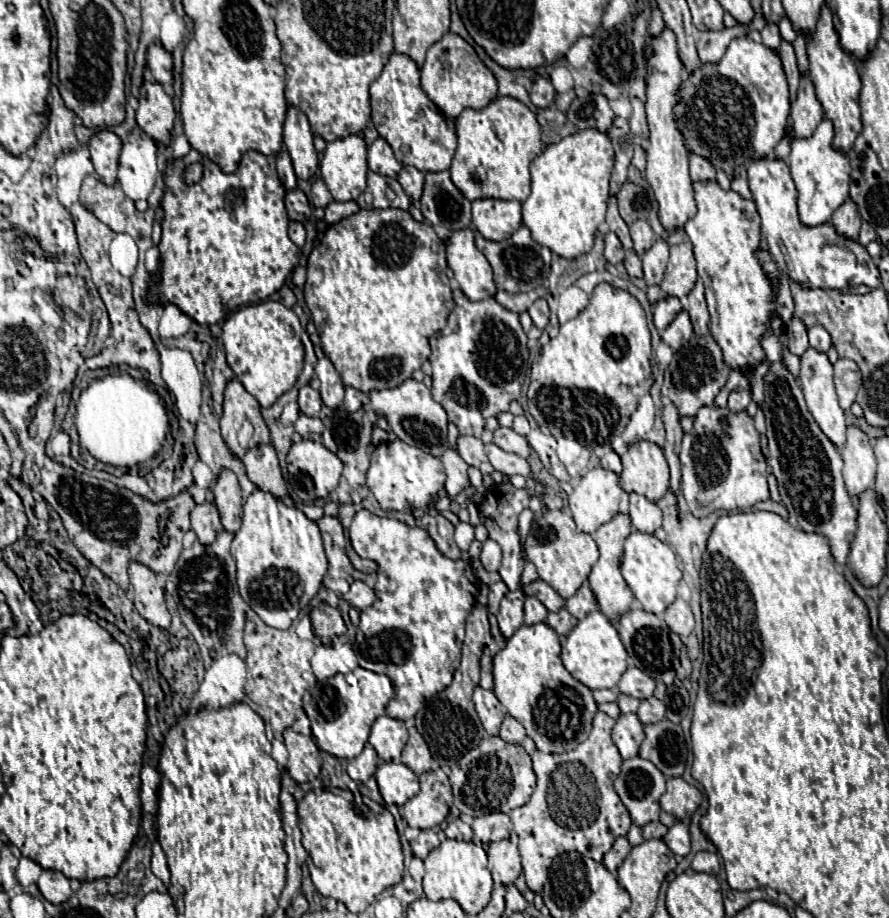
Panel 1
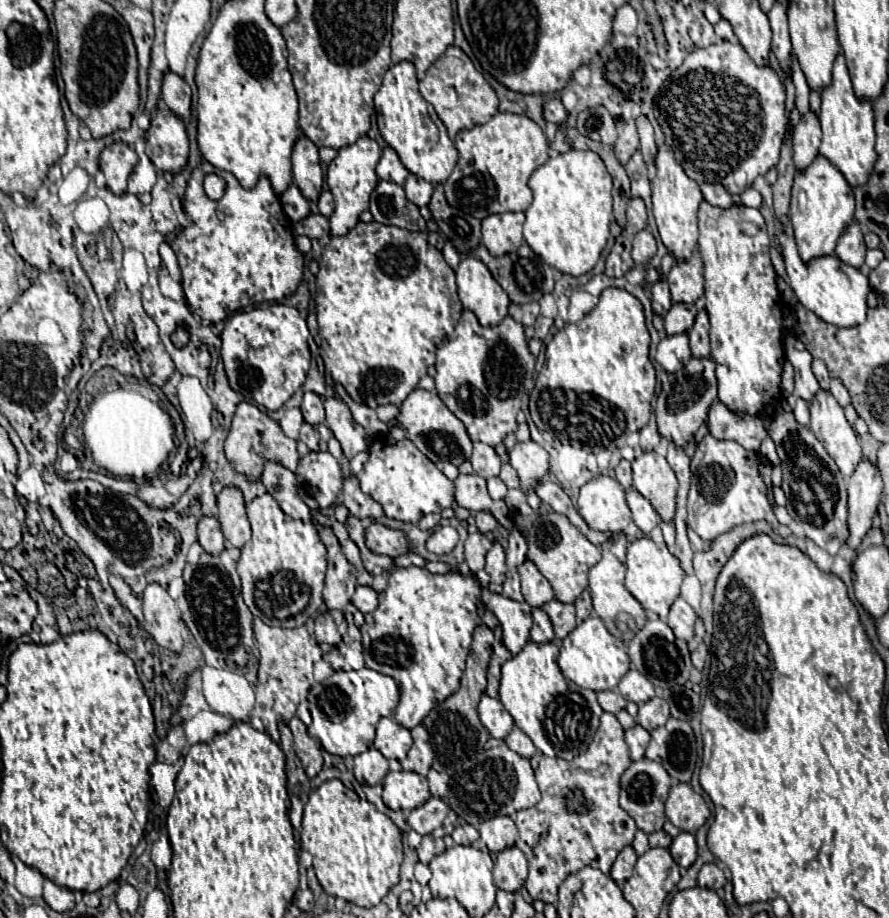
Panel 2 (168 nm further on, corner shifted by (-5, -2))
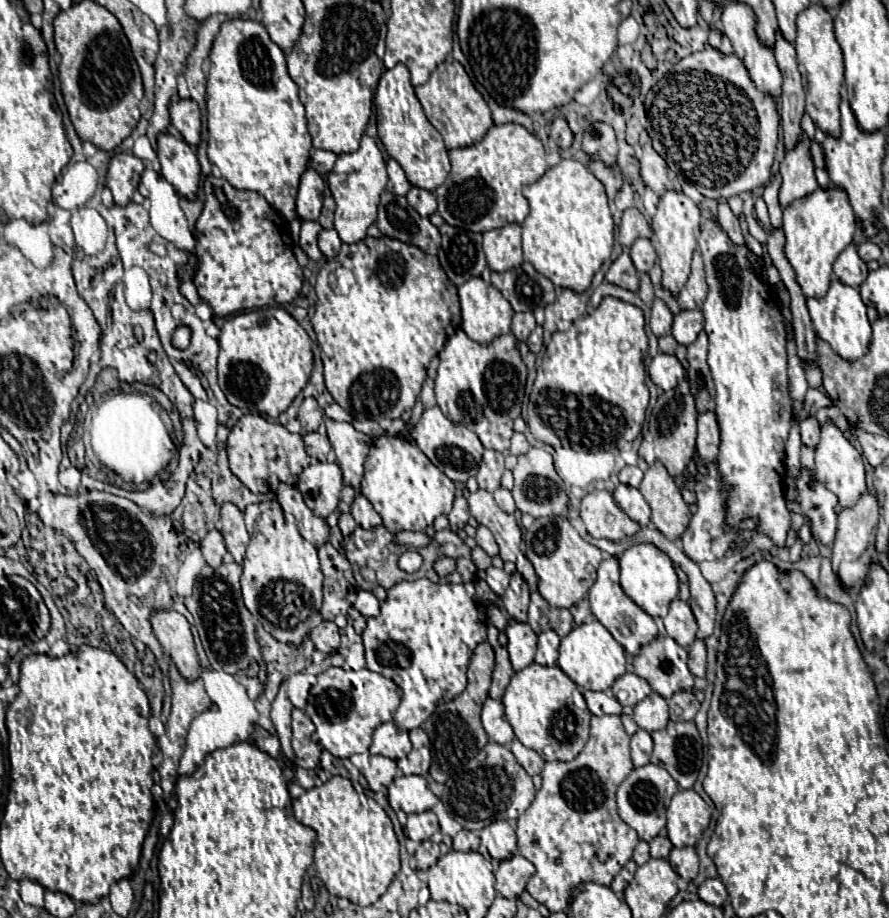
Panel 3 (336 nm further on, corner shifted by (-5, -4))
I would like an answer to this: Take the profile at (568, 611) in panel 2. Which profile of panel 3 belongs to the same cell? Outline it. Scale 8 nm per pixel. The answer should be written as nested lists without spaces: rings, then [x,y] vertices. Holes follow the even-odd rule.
[[[531,591],[531,603],[529,603],[529,621],[531,629],[535,633],[553,629],[559,637],[565,637],[573,627],[573,617],[567,609],[551,607],[537,591]]]

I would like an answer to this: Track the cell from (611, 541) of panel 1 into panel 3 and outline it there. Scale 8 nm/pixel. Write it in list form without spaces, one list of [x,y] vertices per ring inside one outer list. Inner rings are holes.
[[[607,559],[599,565],[597,569],[597,581],[589,589],[589,601],[591,601],[591,611],[593,615],[603,623],[603,627],[615,637],[617,643],[623,645],[623,649],[629,655],[637,655],[639,649],[647,643],[651,643],[657,635],[659,629],[653,621],[651,615],[647,615],[641,607],[637,607],[621,589],[619,585],[619,563],[615,559]]]

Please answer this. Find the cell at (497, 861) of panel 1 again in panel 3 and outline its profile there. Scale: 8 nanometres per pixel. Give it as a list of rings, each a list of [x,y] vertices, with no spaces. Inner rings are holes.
[[[523,855],[505,859],[499,863],[495,871],[495,879],[497,879],[495,889],[507,899],[519,899],[533,873],[535,873],[533,863],[529,863]]]

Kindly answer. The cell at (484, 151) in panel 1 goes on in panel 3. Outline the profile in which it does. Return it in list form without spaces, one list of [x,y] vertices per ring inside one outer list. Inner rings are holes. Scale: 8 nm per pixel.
[[[493,125],[481,143],[451,149],[449,159],[451,173],[447,181],[435,189],[439,215],[445,223],[473,233],[485,233],[509,223],[523,223],[529,213],[523,187],[541,179],[549,169],[543,143],[521,125]]]

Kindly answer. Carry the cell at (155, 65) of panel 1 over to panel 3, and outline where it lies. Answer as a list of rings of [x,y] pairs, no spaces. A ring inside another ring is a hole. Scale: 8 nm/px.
[[[173,101],[171,105],[171,123],[181,133],[181,137],[191,145],[199,147],[201,143],[201,111],[195,101]]]

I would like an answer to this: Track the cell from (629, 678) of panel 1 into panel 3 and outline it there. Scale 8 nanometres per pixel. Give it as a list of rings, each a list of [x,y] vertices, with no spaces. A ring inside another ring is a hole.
[[[625,673],[621,675],[613,687],[611,687],[613,695],[617,697],[617,701],[621,705],[637,705],[639,701],[643,701],[649,693],[651,693],[651,687],[645,679],[641,679],[639,675],[635,673]]]

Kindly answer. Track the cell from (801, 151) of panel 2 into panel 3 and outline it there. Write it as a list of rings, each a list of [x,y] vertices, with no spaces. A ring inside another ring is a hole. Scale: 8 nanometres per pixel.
[[[803,135],[799,145],[785,153],[785,159],[779,167],[781,187],[779,187],[779,203],[781,207],[789,207],[795,199],[803,199],[811,195],[819,185],[813,173],[813,161],[809,157],[809,139]]]

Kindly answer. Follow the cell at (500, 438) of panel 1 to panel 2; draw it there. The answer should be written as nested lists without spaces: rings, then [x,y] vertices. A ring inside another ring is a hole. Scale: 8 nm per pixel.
[[[535,441],[515,443],[515,447],[509,451],[509,463],[519,473],[525,493],[533,491],[533,483],[549,473],[549,455]]]

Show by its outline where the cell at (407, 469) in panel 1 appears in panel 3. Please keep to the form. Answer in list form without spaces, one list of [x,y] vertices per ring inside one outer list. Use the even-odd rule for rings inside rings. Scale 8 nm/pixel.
[[[381,435],[373,439],[365,461],[363,495],[381,515],[383,525],[391,531],[425,531],[439,515],[447,515],[455,499],[455,483],[445,477],[425,453],[405,437]]]

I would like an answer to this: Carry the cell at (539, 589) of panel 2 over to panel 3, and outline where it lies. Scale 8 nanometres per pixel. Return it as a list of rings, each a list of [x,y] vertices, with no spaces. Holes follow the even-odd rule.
[[[485,489],[471,493],[467,501],[469,501],[469,509],[471,509],[471,515],[475,517],[475,521],[493,533],[497,545],[501,547],[501,553],[499,553],[501,559],[513,561],[517,565],[519,573],[523,575],[523,579],[527,581],[527,585],[531,589],[537,589],[537,575],[533,573],[533,565],[523,557],[523,553],[519,549],[521,529],[519,529],[515,517],[501,511],[499,505],[495,503],[493,495]]]

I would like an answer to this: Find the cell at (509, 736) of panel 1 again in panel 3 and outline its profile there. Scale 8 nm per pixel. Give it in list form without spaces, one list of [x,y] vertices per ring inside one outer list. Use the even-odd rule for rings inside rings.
[[[517,739],[511,743],[511,753],[515,755],[515,759],[519,761],[519,765],[521,765],[529,775],[539,775],[539,773],[541,773],[545,761],[543,761],[537,753],[533,753],[531,749],[525,749]]]

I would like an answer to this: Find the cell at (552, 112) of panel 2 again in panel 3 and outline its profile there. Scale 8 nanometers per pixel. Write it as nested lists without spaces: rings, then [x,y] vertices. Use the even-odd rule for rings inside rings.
[[[555,119],[553,125],[551,125],[549,135],[551,135],[551,139],[553,139],[561,149],[571,147],[571,143],[573,143],[573,133],[571,133],[571,129],[569,129],[569,125],[567,125],[565,119]]]

